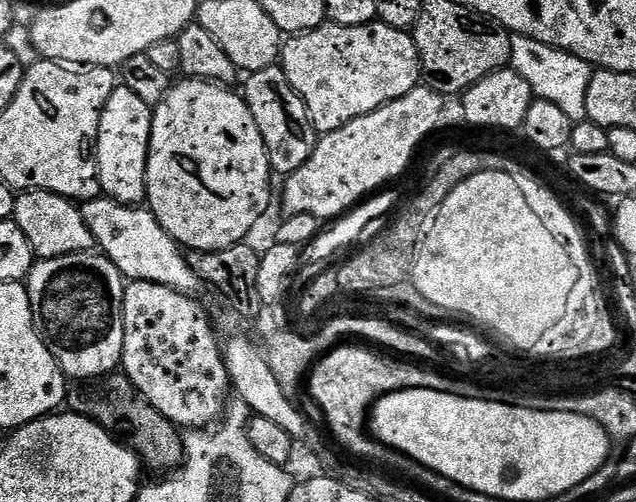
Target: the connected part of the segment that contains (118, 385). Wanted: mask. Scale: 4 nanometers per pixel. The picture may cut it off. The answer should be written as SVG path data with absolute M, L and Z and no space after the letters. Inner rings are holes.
M115 372L105 374L103 378L75 381L66 391L64 406L69 413L91 418L106 430L116 432L117 437L138 455L147 471L173 472L182 465L186 448L179 427L156 412L126 374Z

